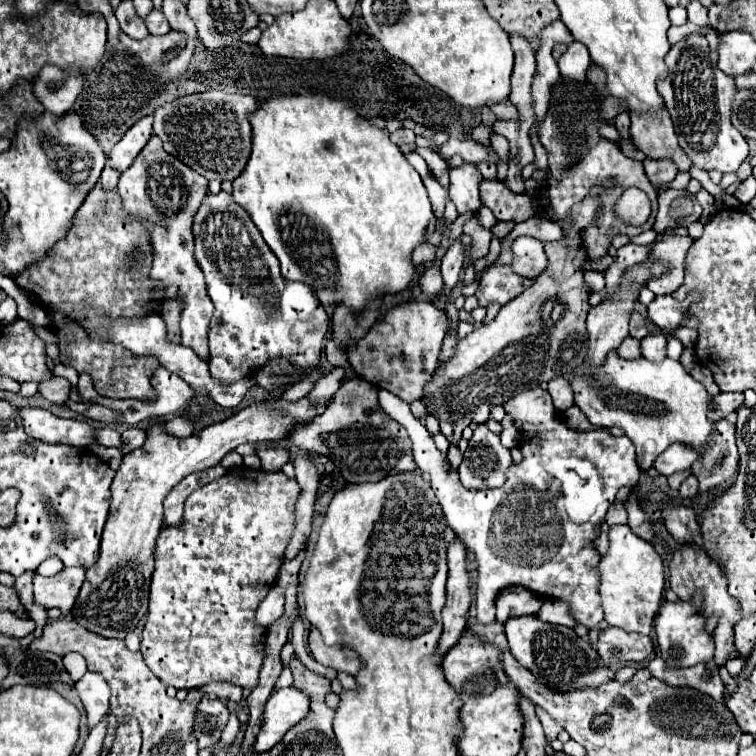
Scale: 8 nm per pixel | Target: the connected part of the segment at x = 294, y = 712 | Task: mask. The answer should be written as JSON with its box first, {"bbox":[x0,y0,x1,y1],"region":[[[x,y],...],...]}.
{"bbox":[253,687,309,753],"region":[[[285,687],[273,693],[265,705],[263,725],[253,743],[253,753],[271,751],[271,747],[277,745],[283,735],[305,717],[307,711],[309,697],[303,691],[297,691],[295,687]]]}

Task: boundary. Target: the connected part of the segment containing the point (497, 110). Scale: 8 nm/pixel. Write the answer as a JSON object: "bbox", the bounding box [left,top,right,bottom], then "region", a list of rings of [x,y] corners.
{"bbox":[487,101,517,119],"region":[[[501,101],[501,103],[491,103],[487,105],[499,119],[515,119],[517,117],[517,109],[509,103],[509,101]]]}

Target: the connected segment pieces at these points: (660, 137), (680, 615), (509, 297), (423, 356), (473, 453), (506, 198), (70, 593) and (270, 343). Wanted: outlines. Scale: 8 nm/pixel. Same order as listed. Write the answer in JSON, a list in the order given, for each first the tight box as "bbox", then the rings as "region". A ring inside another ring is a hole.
[{"bbox":[631,107,691,171],"region":[[[667,107],[659,113],[631,113],[631,135],[637,149],[649,159],[671,159],[679,171],[689,171],[691,161],[677,143]]]},{"bbox":[655,593,713,667],"region":[[[695,593],[691,601],[665,601],[655,617],[655,631],[661,649],[661,657],[669,667],[691,667],[713,657],[713,637],[705,631],[705,619],[699,617],[699,605],[703,603],[703,595]]]},{"bbox":[477,265,533,307],"region":[[[491,265],[483,271],[479,279],[477,299],[481,307],[489,303],[507,305],[507,301],[513,301],[515,297],[519,297],[519,293],[523,293],[531,285],[533,285],[531,279],[515,275],[509,265]]]},{"bbox":[347,299,449,399],"region":[[[411,299],[391,307],[383,321],[375,321],[365,337],[357,339],[353,347],[349,345],[347,357],[353,371],[371,385],[383,383],[387,391],[395,393],[397,397],[419,399],[419,393],[423,393],[427,379],[431,379],[437,367],[437,355],[447,329],[449,321],[443,311],[429,301]]]},{"bbox":[459,425,511,489],"region":[[[477,425],[469,447],[459,465],[461,483],[467,489],[491,489],[505,483],[505,471],[511,465],[511,453],[499,441],[499,435],[485,425]],[[479,445],[487,445],[479,455]]]},{"bbox":[481,181,535,221],"region":[[[481,181],[481,203],[493,211],[493,215],[501,221],[527,221],[535,215],[533,199],[529,195],[517,195],[507,189],[501,181]]]},{"bbox":[33,567,85,615],"region":[[[79,567],[63,569],[53,577],[35,575],[33,579],[35,601],[45,609],[59,607],[63,615],[67,615],[79,595],[83,581],[85,581],[85,569],[79,569]]]},{"bbox":[193,191,329,383],"region":[[[219,191],[217,195],[211,195],[211,193],[209,193],[209,195],[203,199],[201,207],[197,209],[197,213],[195,213],[195,217],[193,217],[193,235],[195,235],[195,259],[197,259],[199,267],[201,267],[201,271],[205,273],[207,291],[209,291],[211,301],[215,303],[215,313],[213,313],[211,323],[209,323],[209,351],[211,351],[209,369],[211,369],[211,377],[213,377],[215,381],[221,381],[221,383],[235,383],[235,381],[239,381],[239,379],[243,379],[243,377],[253,377],[253,375],[261,369],[261,365],[267,363],[267,361],[273,359],[273,357],[283,357],[283,359],[287,359],[291,365],[295,365],[295,367],[299,367],[299,369],[305,369],[305,371],[315,369],[315,367],[319,365],[319,359],[321,359],[323,339],[325,339],[325,335],[327,335],[327,331],[329,331],[329,317],[327,317],[323,305],[319,305],[319,299],[315,297],[315,291],[313,291],[309,285],[303,285],[303,283],[299,283],[299,281],[285,281],[285,279],[281,277],[277,257],[271,253],[271,249],[267,249],[267,243],[263,241],[263,237],[259,237],[259,229],[255,229],[255,223],[251,221],[249,213],[247,213],[241,205],[237,205],[237,203],[233,201],[233,195],[231,195],[231,193],[225,193],[225,191]],[[239,273],[269,273],[269,277],[267,277],[267,281],[265,281],[263,285],[257,285],[257,289],[255,289],[255,283],[249,281],[249,275],[247,275],[247,281],[245,281],[245,283],[239,283]]]}]

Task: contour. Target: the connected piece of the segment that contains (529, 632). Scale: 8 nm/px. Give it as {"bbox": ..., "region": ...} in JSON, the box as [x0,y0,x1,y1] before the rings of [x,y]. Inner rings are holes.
{"bbox":[505,615,613,693],"region":[[[523,615],[523,617],[511,617],[505,623],[505,633],[513,657],[553,691],[571,693],[581,687],[599,687],[605,681],[613,679],[611,671],[607,667],[601,667],[595,647],[589,641],[583,641],[569,627],[545,623],[535,615]]]}

